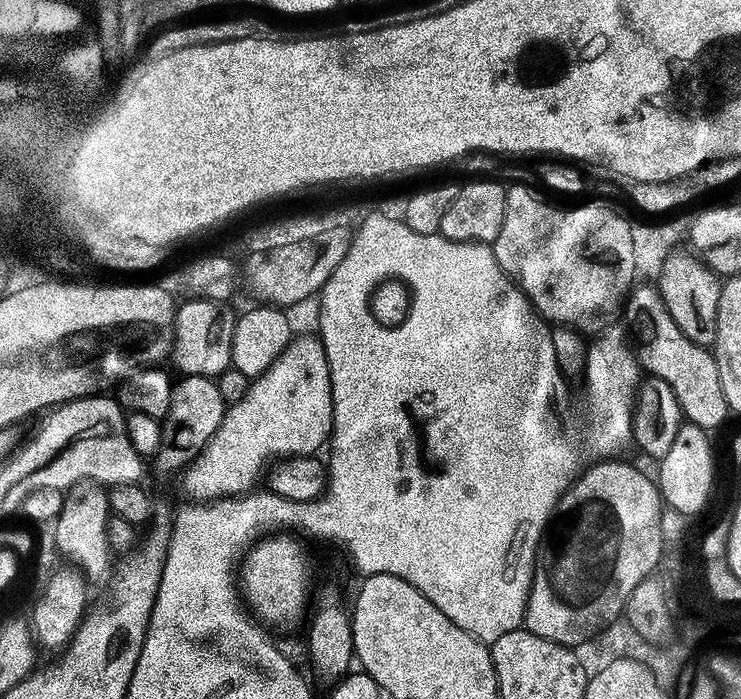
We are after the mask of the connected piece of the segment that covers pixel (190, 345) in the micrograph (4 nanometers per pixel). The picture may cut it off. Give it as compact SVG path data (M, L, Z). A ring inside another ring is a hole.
M188 298L176 310L176 325L172 335L171 363L176 363L181 377L210 376L219 377L228 368L233 367L231 346L234 342L234 330L237 313L232 313L227 303L197 298Z

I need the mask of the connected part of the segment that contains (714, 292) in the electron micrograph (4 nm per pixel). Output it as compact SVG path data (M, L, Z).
M673 251L665 258L663 270L658 277L660 296L666 302L666 310L670 310L670 318L678 322L678 330L690 338L690 342L711 346L716 333L718 318L718 294L721 277L705 264L696 254Z

